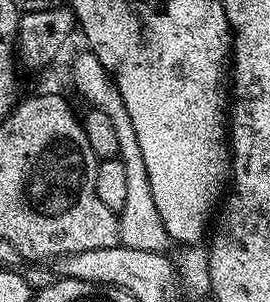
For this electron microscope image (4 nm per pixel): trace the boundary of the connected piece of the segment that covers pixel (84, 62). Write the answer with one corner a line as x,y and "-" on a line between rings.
88,51
74,55
69,73
73,76
74,87
89,103
101,109
107,119
111,119
115,132
119,135
119,156
123,167
127,167
127,199
117,218
120,244
135,247
135,251
165,253
171,245
167,227
163,227
163,219
159,219
159,211
155,208
155,199
151,195
151,179
147,179
147,167
143,164
143,151
139,151
139,139
135,136
127,103
123,103
123,95
119,95
119,87
113,82
113,76
107,71
107,67
103,67
103,63
99,63
94,53

